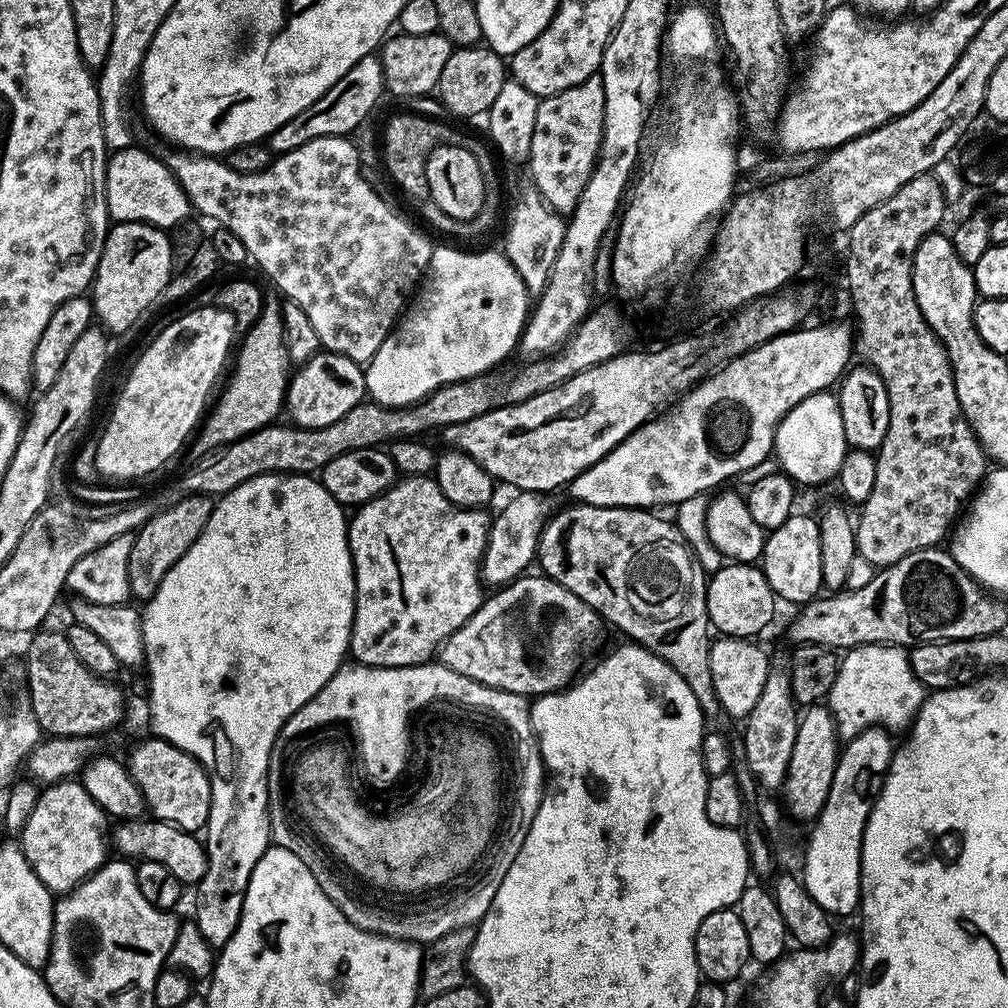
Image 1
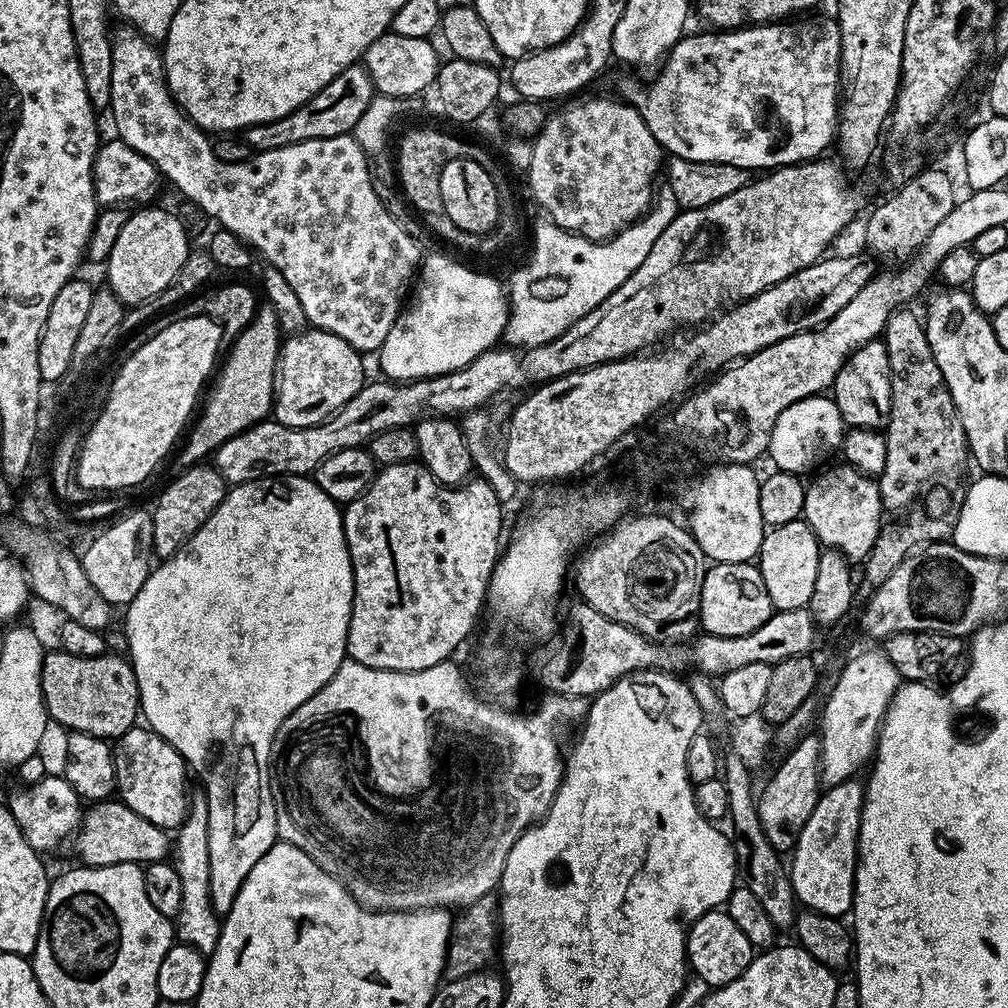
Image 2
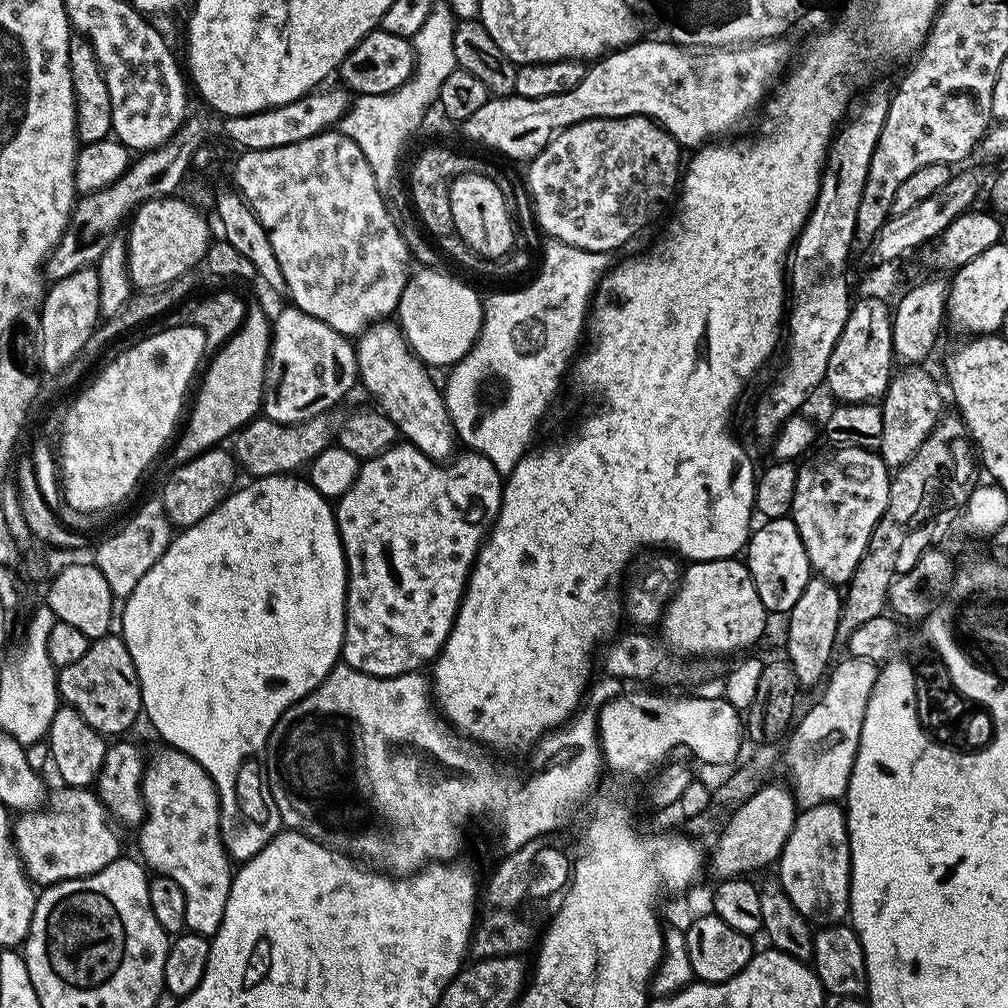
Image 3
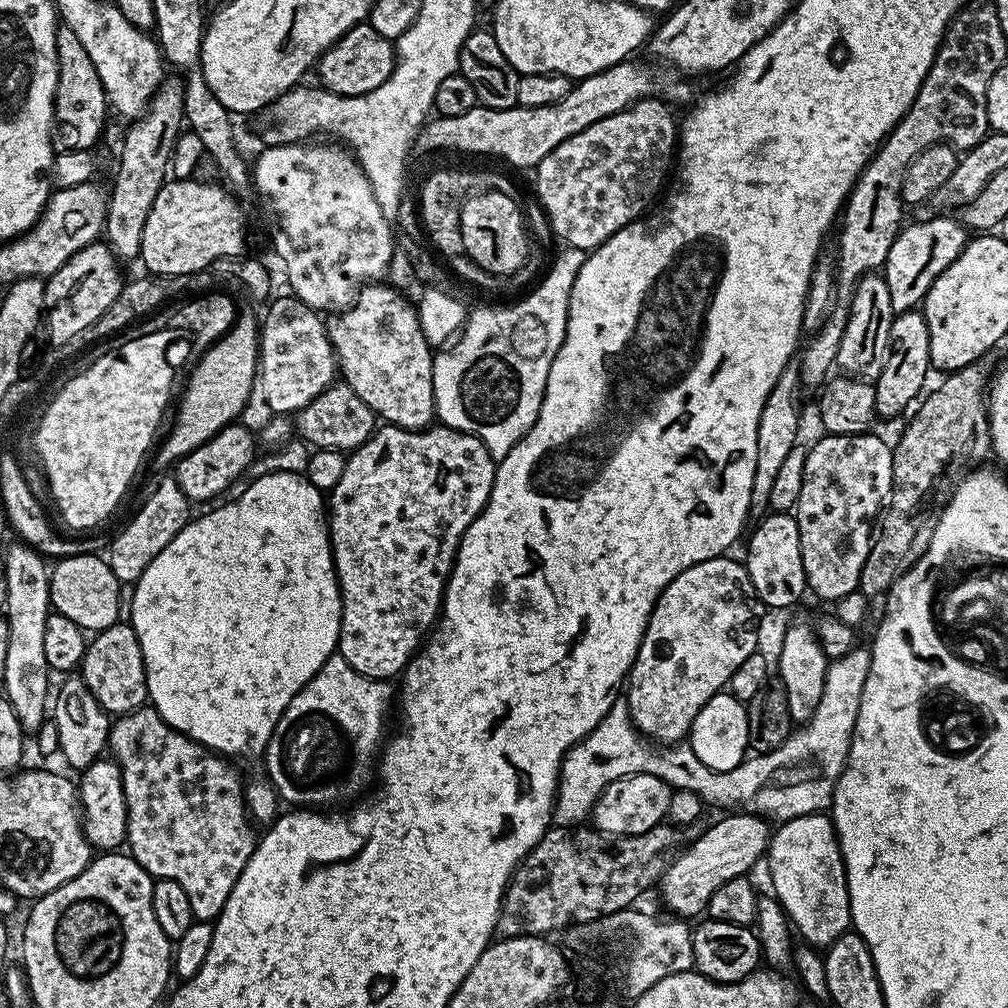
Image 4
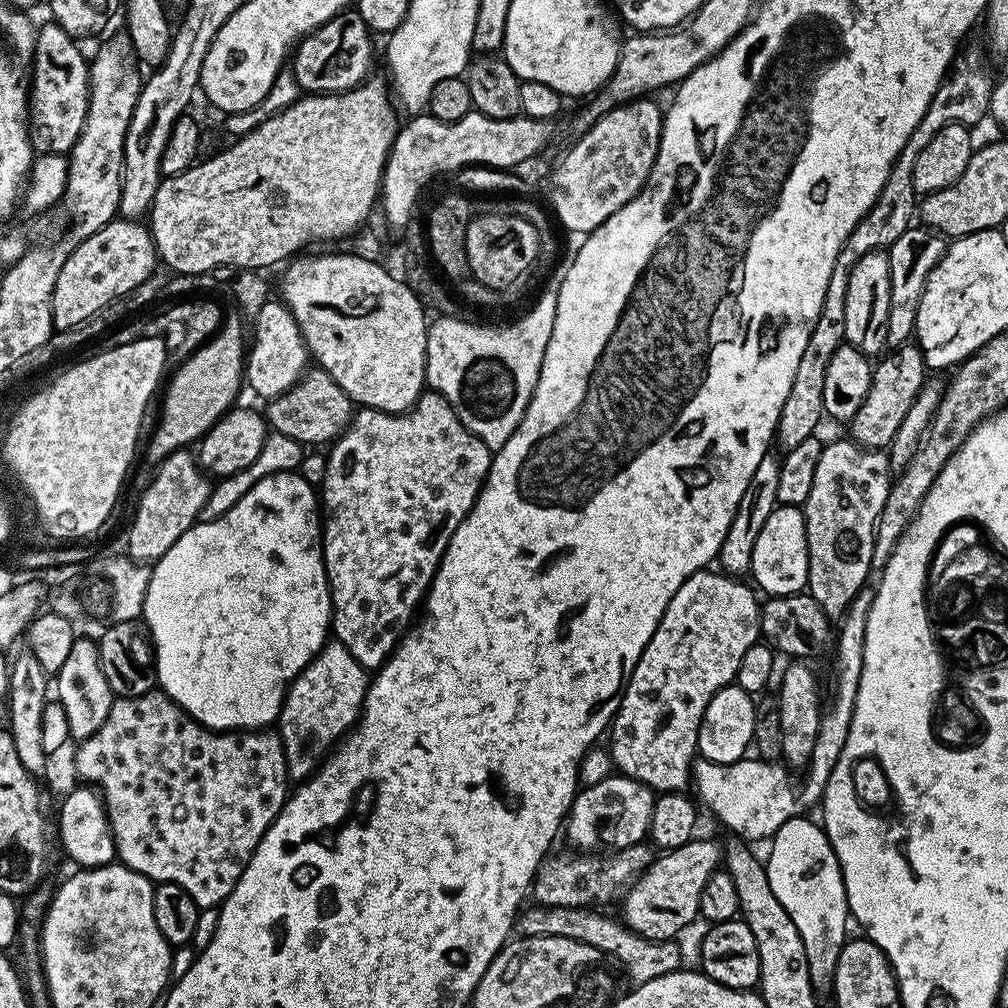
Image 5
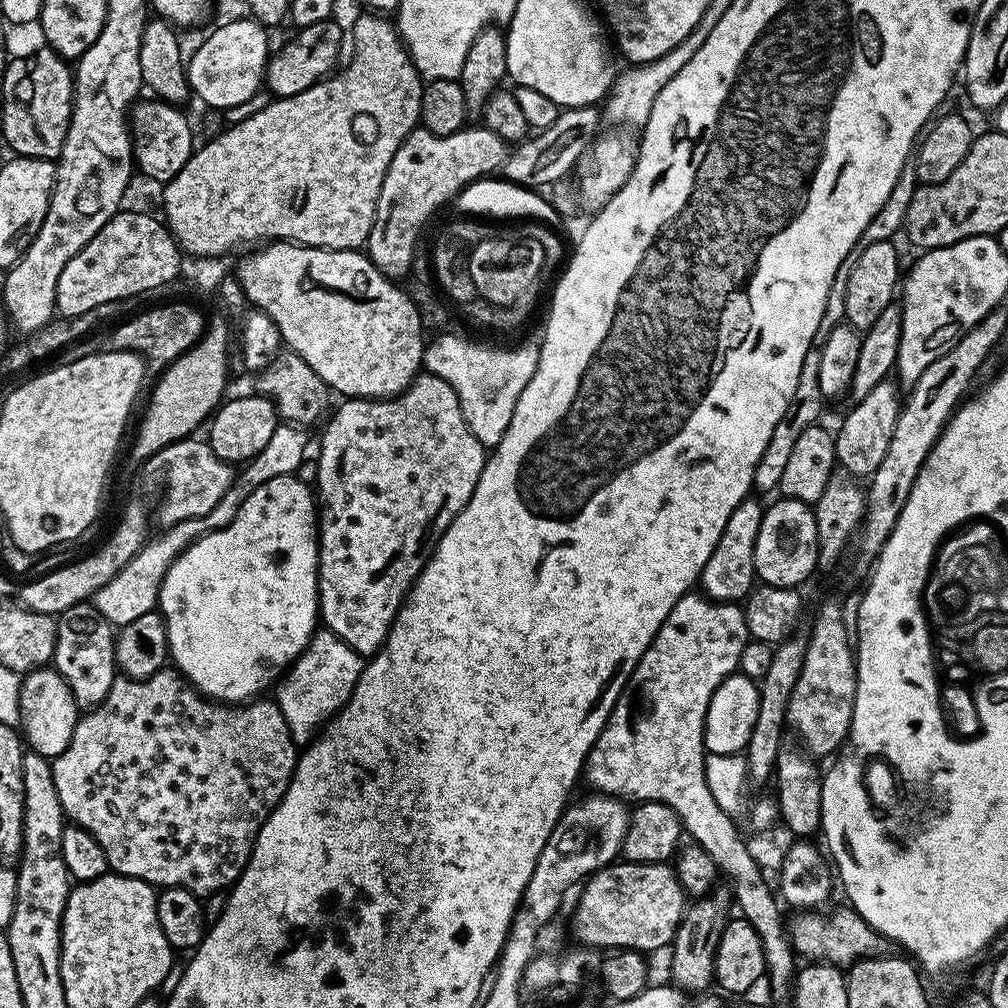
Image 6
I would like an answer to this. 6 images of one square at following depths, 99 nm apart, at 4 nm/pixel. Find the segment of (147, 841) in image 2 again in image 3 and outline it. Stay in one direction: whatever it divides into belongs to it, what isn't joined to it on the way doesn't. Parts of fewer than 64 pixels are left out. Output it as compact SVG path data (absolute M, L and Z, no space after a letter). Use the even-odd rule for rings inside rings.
M57 787L57 792L47 797L43 808L34 812L22 812L15 817L12 826L12 839L16 845L16 852L20 855L20 861L24 863L24 870L28 879L36 886L60 884L64 880L82 878L90 874L98 874L110 862L121 859L120 836L113 817L105 808L100 797L91 787L70 788Z

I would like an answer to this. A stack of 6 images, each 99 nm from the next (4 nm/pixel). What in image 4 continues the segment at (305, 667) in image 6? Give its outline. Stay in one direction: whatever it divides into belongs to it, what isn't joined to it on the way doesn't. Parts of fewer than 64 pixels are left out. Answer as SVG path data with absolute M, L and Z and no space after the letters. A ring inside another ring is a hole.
M338 654L330 657L318 670L318 674L314 674L314 678L310 678L310 682L306 682L306 686L302 686L302 690L298 690L298 694L294 694L290 706L286 706L286 710L278 718L278 722L274 726L274 734L270 738L268 747L262 757L262 763L268 767L269 777L267 776L267 779L276 789L279 799L283 803L285 800L288 806L328 806L324 804L344 804L347 800L352 799L352 801L355 801L357 799L355 796L367 786L368 775L371 772L373 775L373 760L381 747L382 737L385 735L384 715L388 712L388 699L391 696L393 699L394 688L391 683L371 680L362 674L358 674L358 670L354 670L350 666L350 662L346 662L346 658L342 658ZM310 712L322 712L322 714L326 712L326 714L332 716L332 720L350 736L352 744L356 746L358 764L352 766L350 780L344 780L340 786L332 786L332 788L326 788L326 790L304 792L302 788L294 788L292 784L288 786L284 756L290 754L288 742L290 742L292 726L298 724L298 720L304 718Z

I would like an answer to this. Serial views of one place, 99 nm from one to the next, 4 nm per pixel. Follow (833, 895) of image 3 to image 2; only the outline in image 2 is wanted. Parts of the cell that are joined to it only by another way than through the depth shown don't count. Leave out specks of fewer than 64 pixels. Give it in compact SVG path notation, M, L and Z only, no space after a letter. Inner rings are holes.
M859 779L843 780L840 784L825 787L814 806L814 814L806 818L802 834L798 834L796 847L791 849L790 875L795 899L809 912L823 916L843 917L851 913L852 896L856 893L856 843L860 841L860 815L864 805L864 784Z

